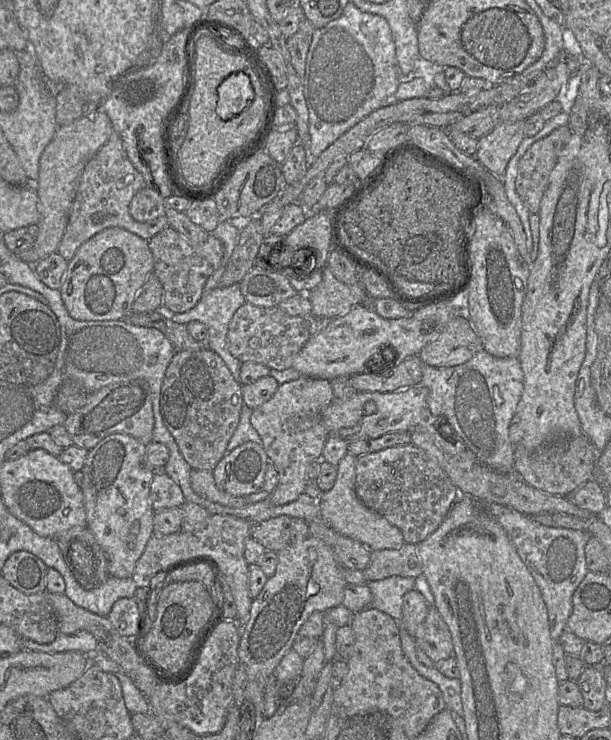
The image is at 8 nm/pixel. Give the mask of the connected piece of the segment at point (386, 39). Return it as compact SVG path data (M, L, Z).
M349 1L337 19L330 21L324 27L315 28L302 79L303 93L308 108L310 158L317 158L353 125L393 100L400 82L401 73L395 55L395 44L389 24L381 15L363 12Z

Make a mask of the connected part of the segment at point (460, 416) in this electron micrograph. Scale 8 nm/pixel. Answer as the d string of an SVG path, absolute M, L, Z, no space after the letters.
M483 349L460 365L437 368L422 362L421 368L420 384L429 390L427 407L431 414L450 426L480 463L502 474L517 473L515 445L509 439L509 425L524 387L518 357L498 358Z

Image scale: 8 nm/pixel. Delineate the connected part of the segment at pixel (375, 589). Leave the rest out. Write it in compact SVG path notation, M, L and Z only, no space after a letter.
M390 576L381 580L369 581L372 593L371 607L392 616L401 624L404 595L414 589L415 578Z

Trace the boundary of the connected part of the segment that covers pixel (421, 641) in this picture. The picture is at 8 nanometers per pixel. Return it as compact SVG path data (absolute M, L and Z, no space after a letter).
M430 606L424 623L414 636L417 648L434 662L453 655L453 643L449 628L436 607Z

